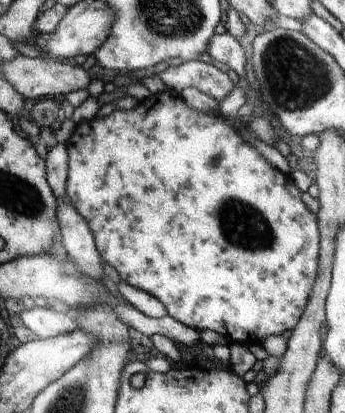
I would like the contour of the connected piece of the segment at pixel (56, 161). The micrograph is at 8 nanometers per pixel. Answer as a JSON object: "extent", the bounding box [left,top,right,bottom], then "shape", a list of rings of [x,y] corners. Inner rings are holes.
{"extent":[47,144,69,203],"shape":[[[56,144],[47,153],[47,184],[55,193],[57,203],[62,200],[67,193],[68,182],[68,155],[69,146],[67,144]]]}

